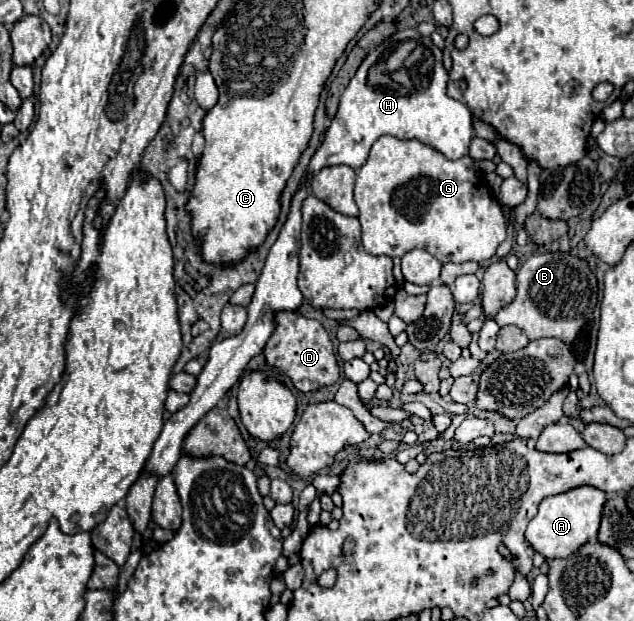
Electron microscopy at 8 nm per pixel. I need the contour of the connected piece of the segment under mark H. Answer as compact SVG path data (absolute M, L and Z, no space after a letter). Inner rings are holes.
M405 28L401 32L407 32L407 40L385 40L361 62L357 74L341 94L339 110L325 132L325 142L309 164L307 178L325 166L363 166L371 144L385 134L399 140L421 140L421 144L437 148L447 160L459 160L469 152L469 142L473 138L471 112L465 104L447 96L449 76L441 62L441 50L415 28ZM413 68L417 68L417 82L411 76Z

